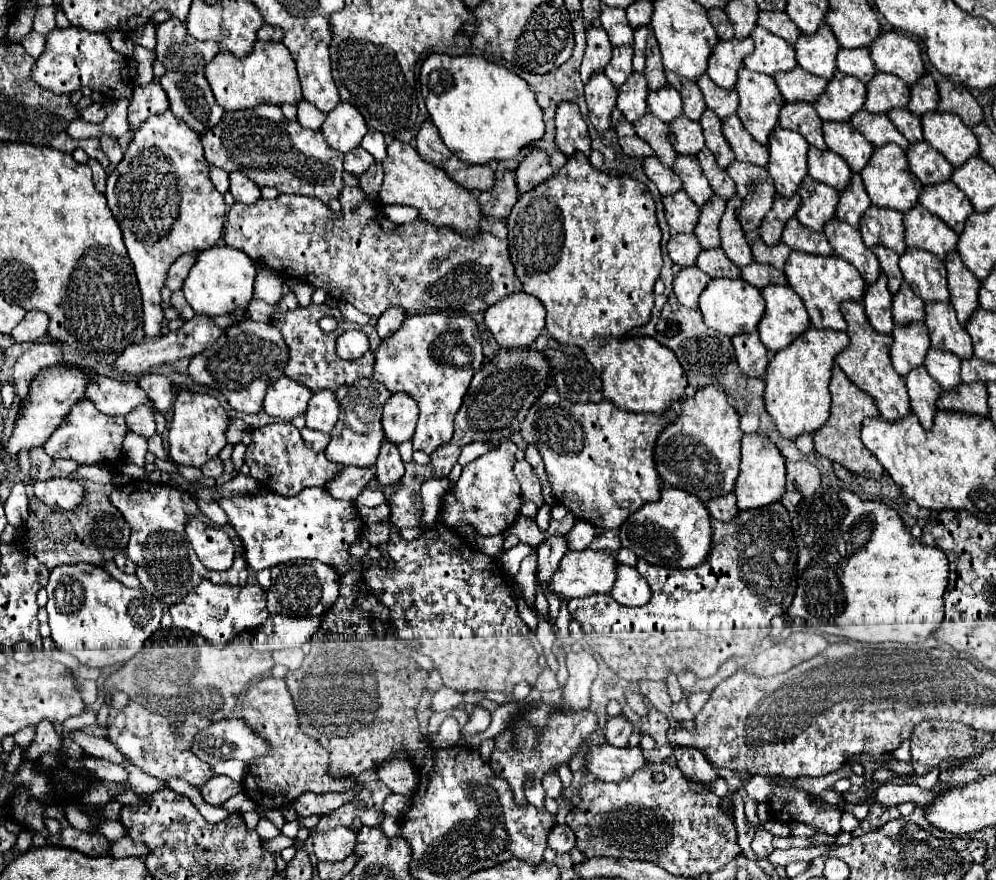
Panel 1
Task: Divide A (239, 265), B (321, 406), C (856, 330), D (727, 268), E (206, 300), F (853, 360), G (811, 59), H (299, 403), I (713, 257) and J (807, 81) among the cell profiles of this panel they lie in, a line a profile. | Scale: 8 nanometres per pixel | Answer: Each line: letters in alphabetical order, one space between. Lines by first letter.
A E
B
C F
D I
G
H
J

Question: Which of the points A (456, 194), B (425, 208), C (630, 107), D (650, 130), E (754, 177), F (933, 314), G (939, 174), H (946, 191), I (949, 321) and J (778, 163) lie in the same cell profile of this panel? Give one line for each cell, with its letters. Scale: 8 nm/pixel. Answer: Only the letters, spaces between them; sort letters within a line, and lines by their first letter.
A B
C
D
E
F I
G
H
J

